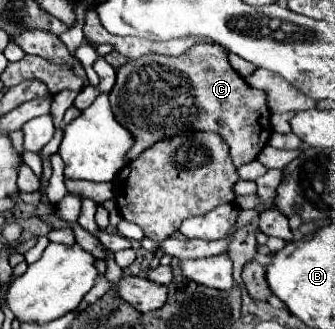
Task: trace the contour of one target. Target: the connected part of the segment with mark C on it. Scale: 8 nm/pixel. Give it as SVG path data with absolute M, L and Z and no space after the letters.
M195 44L181 56L145 54L137 60L129 60L117 70L117 82L109 96L117 122L133 136L133 146L125 156L127 162L165 138L201 130L219 134L229 146L233 164L241 168L257 158L273 132L267 94L247 86L229 66L227 52L217 44Z

